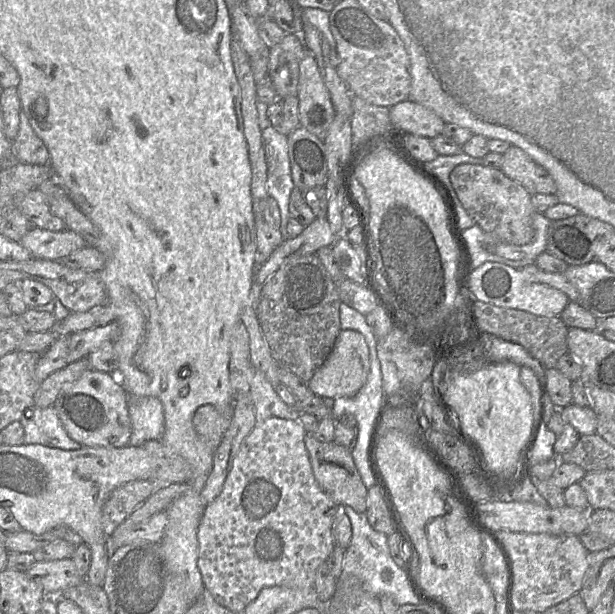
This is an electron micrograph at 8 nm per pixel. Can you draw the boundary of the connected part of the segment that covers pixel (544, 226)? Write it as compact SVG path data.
M534 212L535 238L532 242L522 246L493 238L477 224L465 229L463 235L468 244L472 270L486 262L502 263L518 269L535 264L537 257L546 252L550 222L544 213Z

